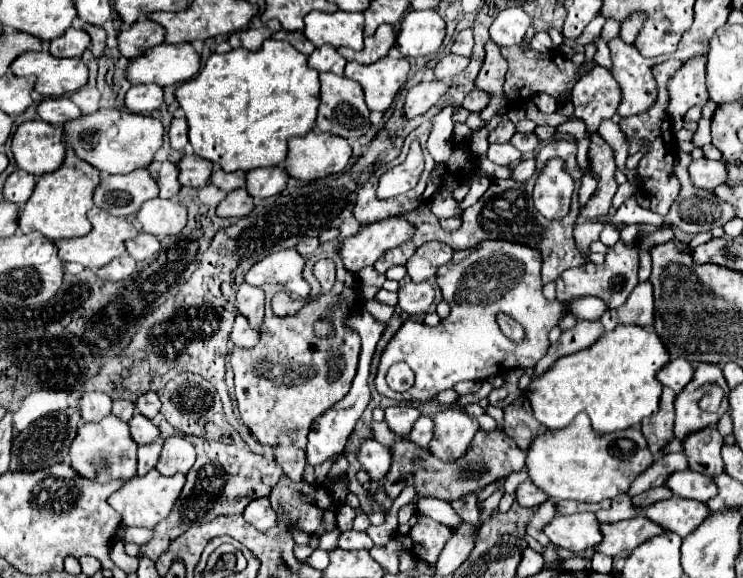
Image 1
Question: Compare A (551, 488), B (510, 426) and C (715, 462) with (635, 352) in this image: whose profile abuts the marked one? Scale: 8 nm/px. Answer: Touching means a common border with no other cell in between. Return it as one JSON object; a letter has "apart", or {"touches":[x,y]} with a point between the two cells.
{"A":{"touches":[592,425]},"B":{"touches":[538,421]},"C":"apart"}

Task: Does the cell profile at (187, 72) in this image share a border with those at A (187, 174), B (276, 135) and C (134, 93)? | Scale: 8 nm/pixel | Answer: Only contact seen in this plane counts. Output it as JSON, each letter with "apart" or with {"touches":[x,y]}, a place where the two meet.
{"A":"apart","B":{"touches":[191,78]},"C":{"touches":[148,83]}}

